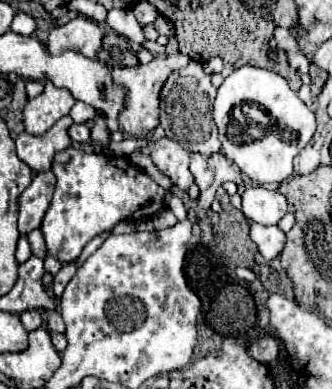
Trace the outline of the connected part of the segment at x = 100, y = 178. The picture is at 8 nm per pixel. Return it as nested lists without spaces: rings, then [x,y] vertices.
[[[68,148],[56,154],[52,172],[56,174],[58,182],[40,230],[46,240],[48,256],[54,256],[62,264],[76,260],[82,248],[100,232],[112,230],[122,220],[142,220],[142,216],[152,218],[166,204],[166,190],[148,174],[130,166],[124,158],[86,154],[76,148]]]

